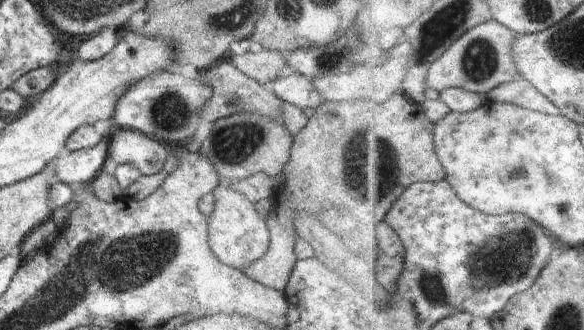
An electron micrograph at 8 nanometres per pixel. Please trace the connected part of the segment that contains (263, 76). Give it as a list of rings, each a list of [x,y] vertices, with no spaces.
[[[265,49],[257,53],[245,50],[245,55],[231,55],[228,61],[247,77],[266,86],[280,76],[279,73],[286,64],[284,55],[278,50]]]

